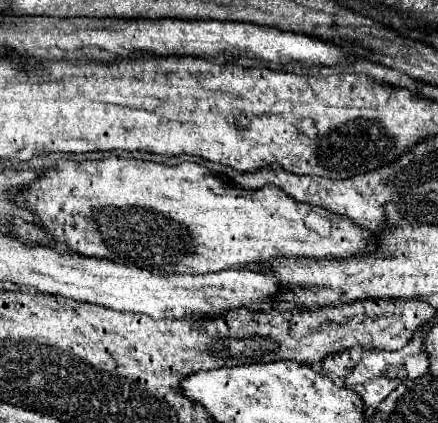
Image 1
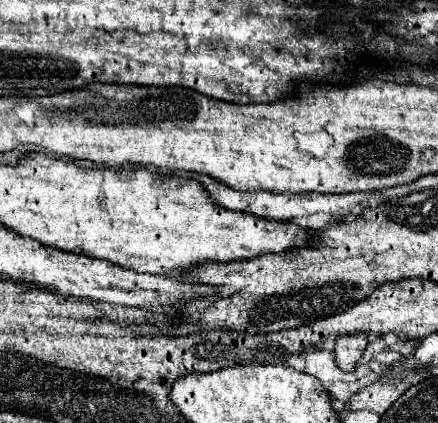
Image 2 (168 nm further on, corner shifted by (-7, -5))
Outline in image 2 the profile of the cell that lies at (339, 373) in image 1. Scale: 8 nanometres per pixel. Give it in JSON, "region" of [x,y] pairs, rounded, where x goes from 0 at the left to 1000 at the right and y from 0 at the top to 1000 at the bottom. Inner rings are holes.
{"region":[[[833,785],[774,794],[769,813],[765,813],[765,837],[769,837],[774,870],[788,875],[788,879],[806,879],[806,870],[811,870],[815,851],[824,846],[833,818],[838,818],[838,790]]]}

